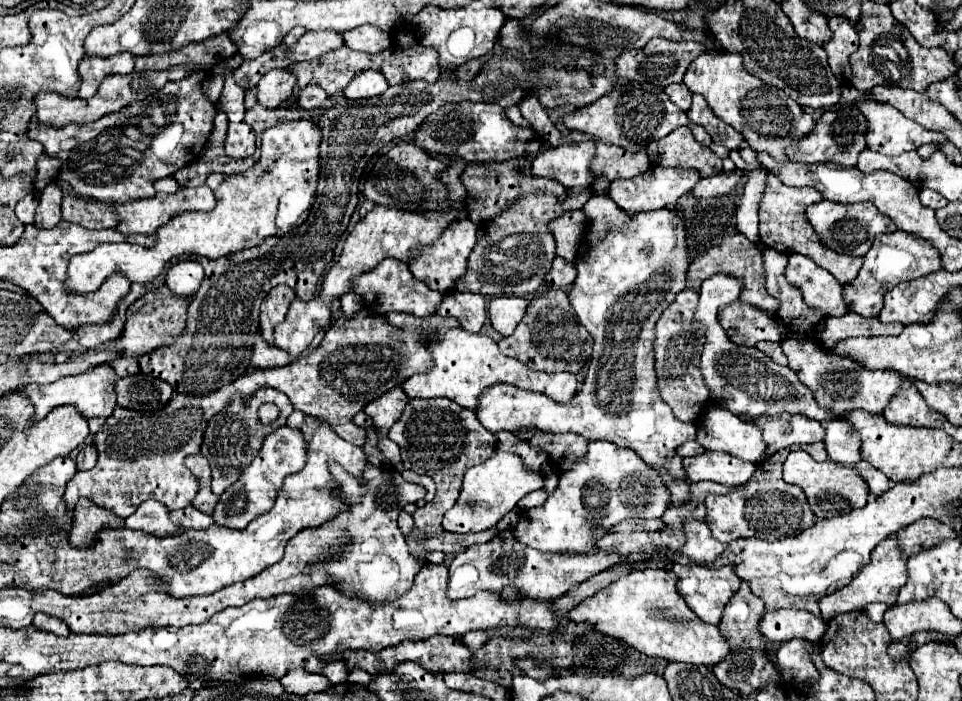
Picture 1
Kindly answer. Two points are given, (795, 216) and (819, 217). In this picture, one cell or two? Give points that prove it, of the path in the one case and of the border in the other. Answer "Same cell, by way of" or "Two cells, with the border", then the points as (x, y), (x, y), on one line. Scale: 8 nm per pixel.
Two cells, with the border (824, 199), (821, 202), (817, 202), (817, 204), (809, 206), (806, 211), (811, 226), (821, 237), (821, 242), (839, 254), (862, 257)

